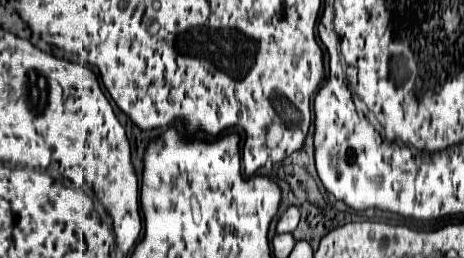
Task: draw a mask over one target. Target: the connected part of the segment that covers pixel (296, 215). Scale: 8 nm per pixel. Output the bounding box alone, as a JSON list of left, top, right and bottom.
[276,206,300,232]

